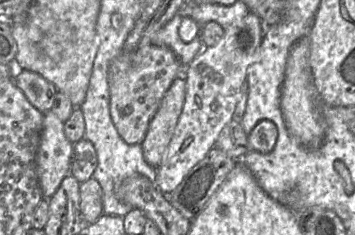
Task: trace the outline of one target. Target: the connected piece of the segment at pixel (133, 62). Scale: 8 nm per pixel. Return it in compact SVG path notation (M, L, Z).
M137 46L133 51L122 51L112 60L108 70L110 115L119 135L127 144L142 144L165 93L184 68L167 46Z

